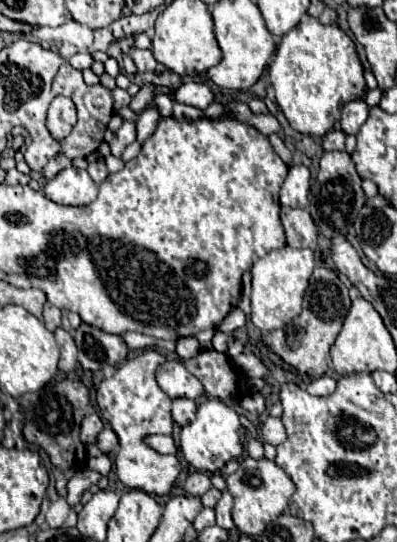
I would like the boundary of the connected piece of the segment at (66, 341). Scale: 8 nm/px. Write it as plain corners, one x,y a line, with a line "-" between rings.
57,329
55,331
55,339
57,339
57,345
61,349
61,359
59,359
59,369
69,373
75,369
77,365
77,347
75,347
75,341
73,337
63,331
63,329

